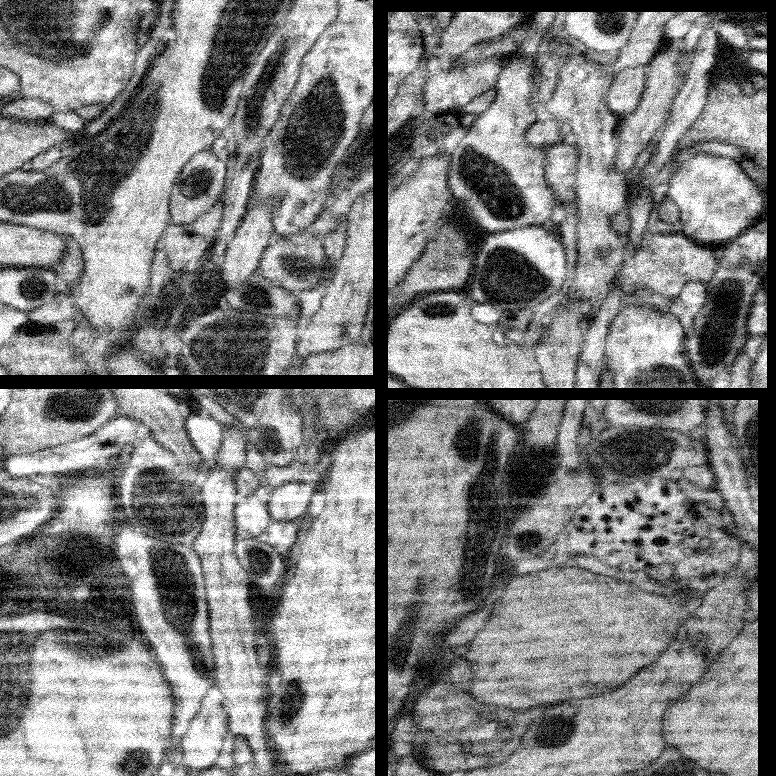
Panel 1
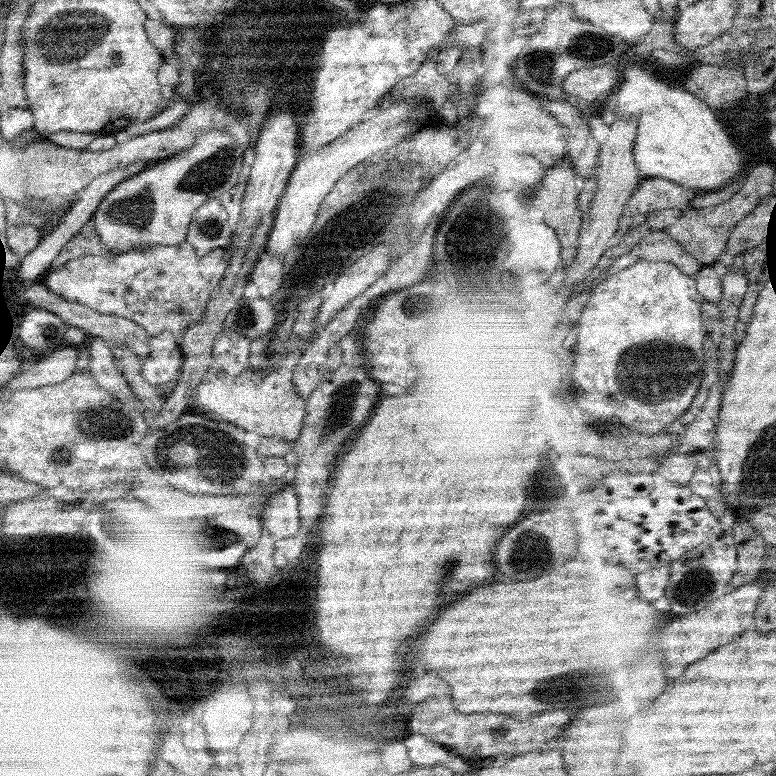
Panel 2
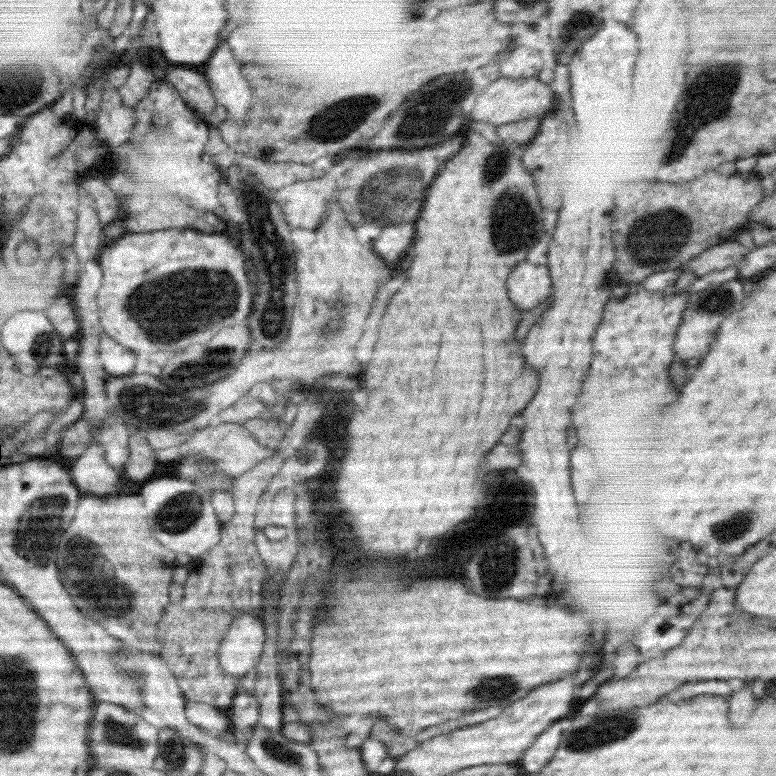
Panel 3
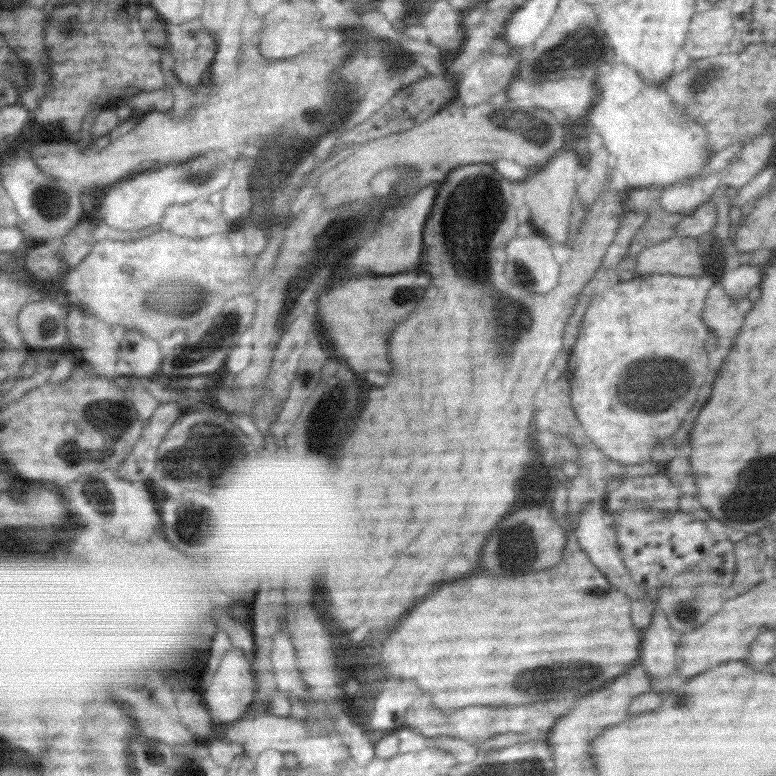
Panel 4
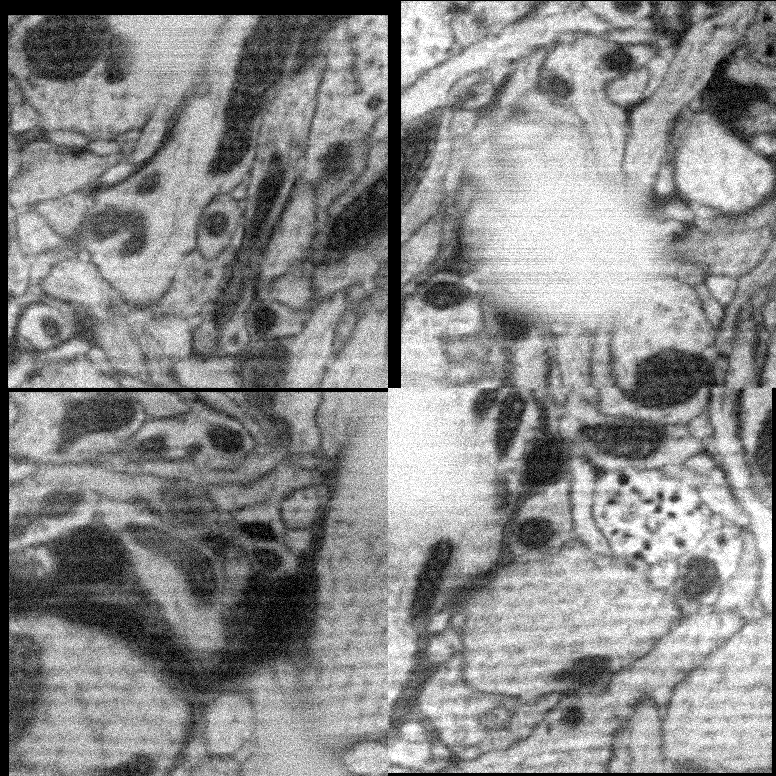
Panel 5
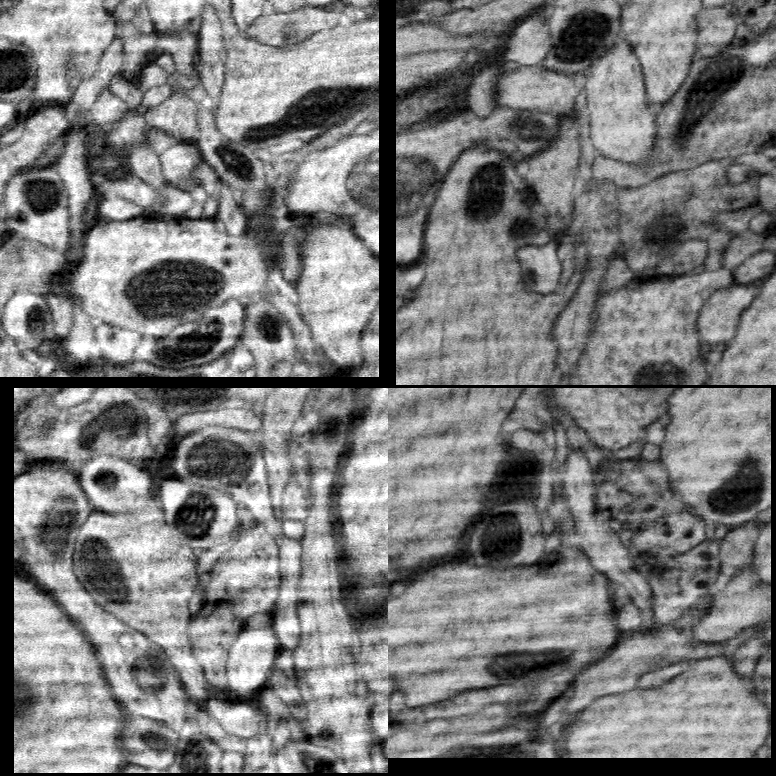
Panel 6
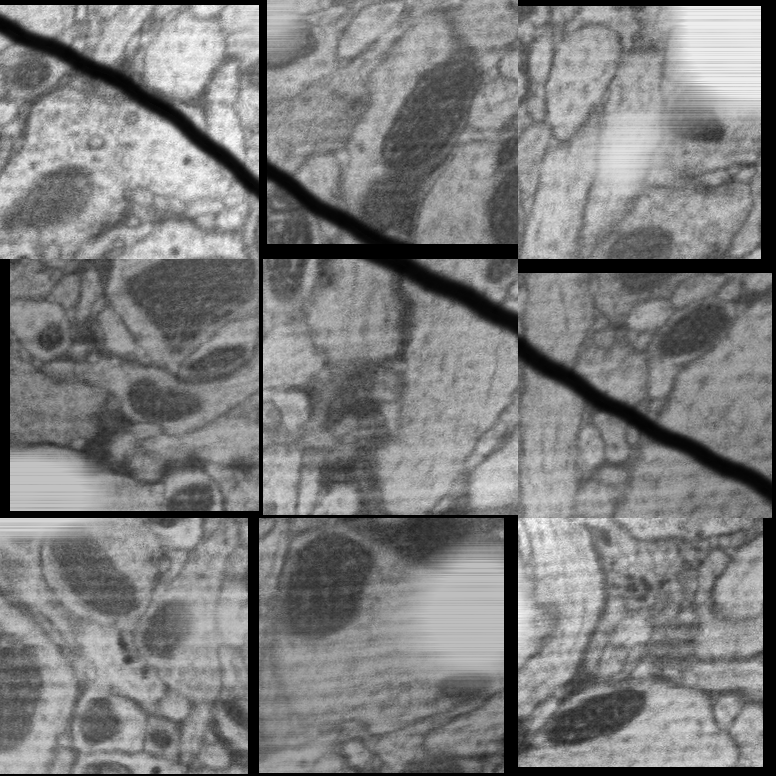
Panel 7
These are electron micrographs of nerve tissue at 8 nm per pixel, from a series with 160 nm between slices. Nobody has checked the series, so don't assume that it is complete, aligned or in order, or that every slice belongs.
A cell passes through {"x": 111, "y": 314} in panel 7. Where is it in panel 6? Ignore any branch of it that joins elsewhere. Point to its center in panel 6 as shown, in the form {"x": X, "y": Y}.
{"x": 118, "y": 344}

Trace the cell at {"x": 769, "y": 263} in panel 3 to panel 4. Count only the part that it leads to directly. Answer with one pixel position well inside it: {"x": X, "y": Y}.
{"x": 738, "y": 283}

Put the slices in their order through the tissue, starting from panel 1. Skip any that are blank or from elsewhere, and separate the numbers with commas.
1, 5, 2, 4, 6, 3, 7

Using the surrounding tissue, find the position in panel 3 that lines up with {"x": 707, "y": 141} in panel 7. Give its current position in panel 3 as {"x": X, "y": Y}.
{"x": 727, "y": 129}

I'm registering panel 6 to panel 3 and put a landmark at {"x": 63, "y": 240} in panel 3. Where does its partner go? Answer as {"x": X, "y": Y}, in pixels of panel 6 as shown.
{"x": 54, "y": 229}

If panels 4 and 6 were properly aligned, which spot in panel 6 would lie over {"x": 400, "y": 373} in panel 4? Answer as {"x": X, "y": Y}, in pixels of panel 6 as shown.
{"x": 407, "y": 370}

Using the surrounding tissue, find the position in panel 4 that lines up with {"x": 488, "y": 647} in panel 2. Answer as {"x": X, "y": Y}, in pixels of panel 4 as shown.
{"x": 486, "y": 636}

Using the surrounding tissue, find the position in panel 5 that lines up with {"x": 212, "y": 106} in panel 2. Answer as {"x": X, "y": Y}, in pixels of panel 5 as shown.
{"x": 217, "y": 110}

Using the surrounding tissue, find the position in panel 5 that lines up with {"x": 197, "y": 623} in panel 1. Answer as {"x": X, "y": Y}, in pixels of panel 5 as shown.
{"x": 218, "y": 627}

